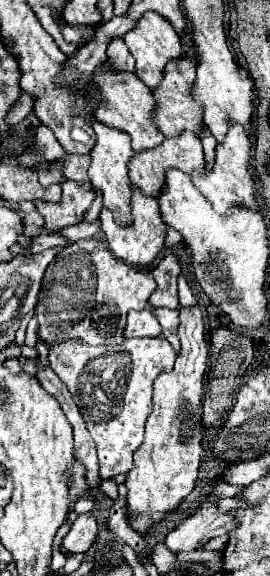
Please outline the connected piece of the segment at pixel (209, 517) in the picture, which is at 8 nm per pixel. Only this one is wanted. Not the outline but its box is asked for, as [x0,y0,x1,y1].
[165,499,237,553]

